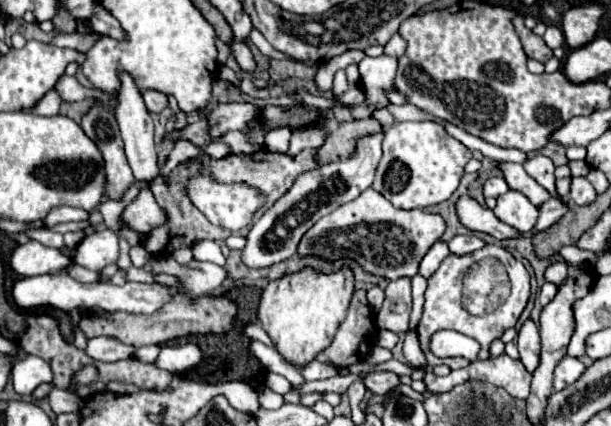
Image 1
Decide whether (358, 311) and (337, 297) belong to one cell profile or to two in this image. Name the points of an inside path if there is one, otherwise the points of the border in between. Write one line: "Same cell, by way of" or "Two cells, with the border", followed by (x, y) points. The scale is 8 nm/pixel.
Two cells, with the border (317, 359), (317, 356), (332, 344), (338, 327), (346, 318), (350, 301), (357, 288)

